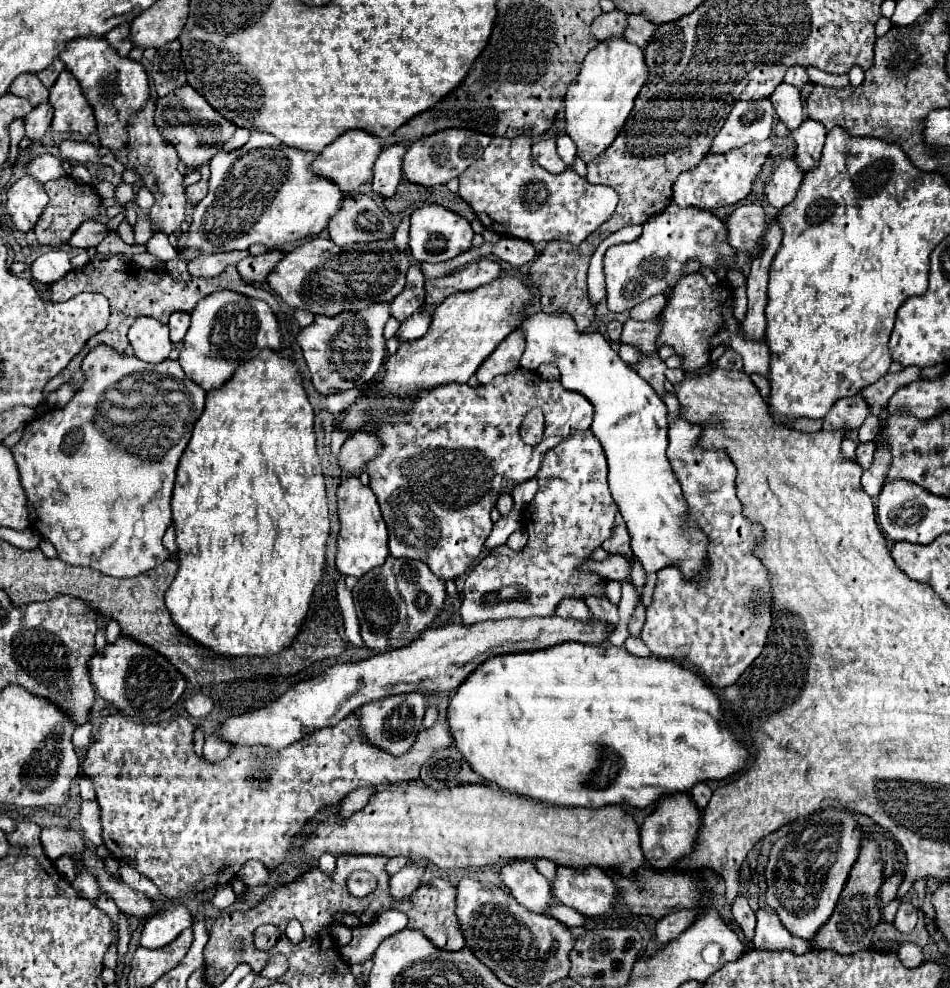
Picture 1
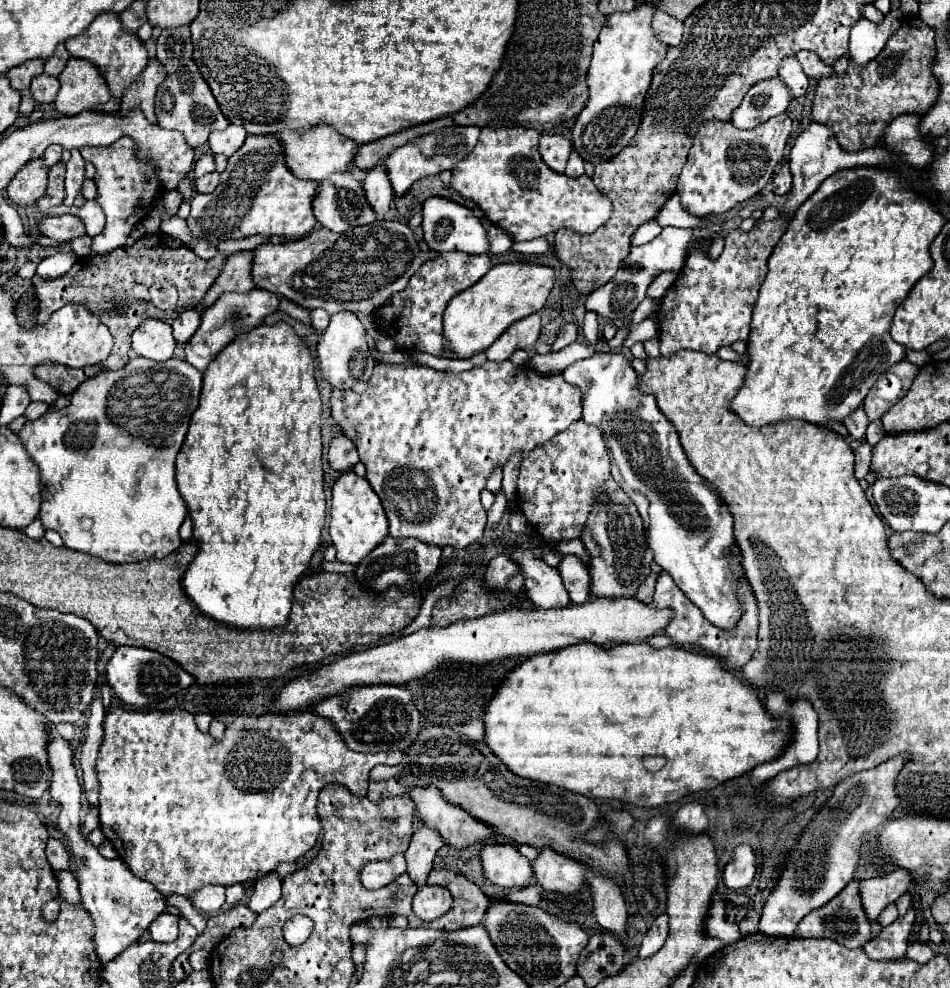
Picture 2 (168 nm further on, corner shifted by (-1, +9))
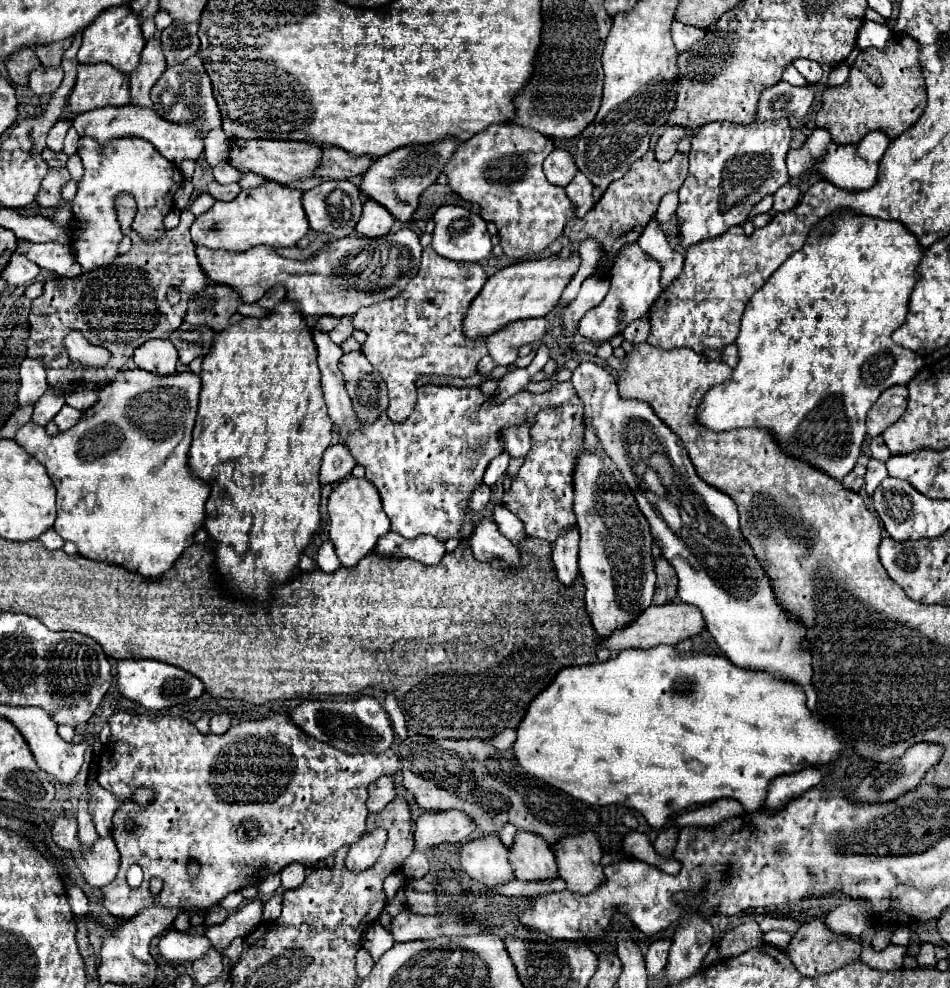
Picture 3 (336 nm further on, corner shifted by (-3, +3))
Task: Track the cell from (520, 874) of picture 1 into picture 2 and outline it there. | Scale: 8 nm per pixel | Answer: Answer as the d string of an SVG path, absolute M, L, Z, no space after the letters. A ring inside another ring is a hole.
M486 844L480 852L484 876L502 888L524 888L532 882L532 862L512 844Z

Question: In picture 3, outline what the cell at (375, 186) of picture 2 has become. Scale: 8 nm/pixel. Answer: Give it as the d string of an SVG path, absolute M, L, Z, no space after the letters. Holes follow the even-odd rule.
M374 200L364 202L362 218L356 224L356 236L360 238L380 238L390 232L394 218Z

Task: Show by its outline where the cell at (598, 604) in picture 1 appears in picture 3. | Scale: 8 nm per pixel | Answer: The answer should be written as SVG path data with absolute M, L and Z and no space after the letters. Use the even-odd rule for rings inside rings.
M572 526L568 532L560 532L558 540L554 542L552 562L558 572L558 580L562 584L572 584L578 572L578 528Z

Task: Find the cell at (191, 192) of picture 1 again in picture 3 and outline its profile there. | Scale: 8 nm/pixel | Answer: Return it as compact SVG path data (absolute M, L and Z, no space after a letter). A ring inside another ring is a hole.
M210 182L206 186L206 192L210 192L216 200L234 200L240 194L240 186L238 184L218 184L218 182Z

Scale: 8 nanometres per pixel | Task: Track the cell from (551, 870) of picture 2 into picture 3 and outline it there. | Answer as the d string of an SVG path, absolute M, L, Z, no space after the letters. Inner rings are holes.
M516 832L514 844L510 846L510 864L516 880L522 882L544 882L558 878L558 866L550 844L542 836L536 836L532 832Z

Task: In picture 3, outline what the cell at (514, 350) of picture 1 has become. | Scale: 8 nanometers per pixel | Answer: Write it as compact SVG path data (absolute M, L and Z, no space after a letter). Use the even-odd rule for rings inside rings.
M528 318L528 320L516 320L500 332L494 332L488 336L488 350L490 356L502 364L502 366L512 366L518 358L518 348L524 344L534 344L546 330L546 320L544 318Z

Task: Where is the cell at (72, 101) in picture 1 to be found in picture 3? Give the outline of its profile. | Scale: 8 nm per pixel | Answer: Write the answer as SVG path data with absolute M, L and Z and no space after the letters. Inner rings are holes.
M80 64L78 80L68 96L68 110L82 114L102 106L130 104L128 76L108 64Z

